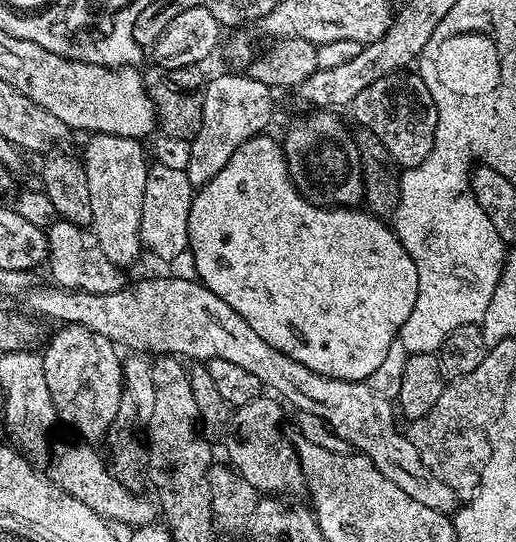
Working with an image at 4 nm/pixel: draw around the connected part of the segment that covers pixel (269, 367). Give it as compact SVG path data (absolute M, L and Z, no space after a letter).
M163 277L163 279L142 279L139 283L123 286L122 290L116 293L100 293L99 295L89 295L83 291L68 291L59 289L57 286L49 285L50 287L35 287L31 286L20 296L20 311L28 316L33 316L35 320L43 321L42 319L55 319L55 324L65 325L71 323L72 325L84 325L88 329L92 329L96 333L104 333L104 337L108 337L115 345L121 345L123 348L131 347L130 351L134 353L147 353L151 351L151 356L157 357L160 355L173 355L175 357L185 357L190 361L209 361L211 359L219 359L220 361L232 361L235 365L240 365L243 369L248 369L248 373L256 373L256 377L262 382L263 388L269 389L283 404L294 406L295 412L307 411L308 413L316 413L316 417L320 417L335 433L341 437L344 442L349 445L357 454L365 455L366 458L372 461L372 465L376 465L376 469L380 469L380 473L384 473L384 477L388 477L388 481L392 481L392 485L396 485L396 489L404 489L404 493L408 493L408 497L412 497L412 501L420 501L420 505L428 505L428 509L436 509L436 513L441 515L453 516L456 508L460 503L459 492L448 489L448 485L444 485L444 481L440 481L428 469L428 465L424 465L424 461L420 457L420 453L412 445L409 434L398 432L398 427L394 424L394 415L396 416L396 407L393 402L390 403L382 395L377 395L369 386L369 382L363 381L360 383L349 383L343 379L329 379L323 375L317 375L312 371L300 365L300 361L292 361L292 357L288 357L284 353L280 353L272 345L268 345L268 341L264 341L264 337L260 337L256 333L256 329L252 329L252 325L248 325L248 321L244 321L244 317L240 317L240 313L236 313L236 309L232 309L232 305L228 305L224 301L220 301L220 297L216 297L216 293L212 293L204 284L199 283L197 279L192 281L180 281L179 279L171 279Z

